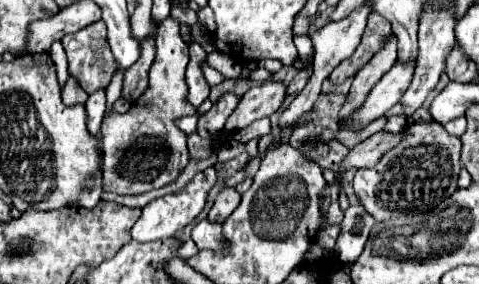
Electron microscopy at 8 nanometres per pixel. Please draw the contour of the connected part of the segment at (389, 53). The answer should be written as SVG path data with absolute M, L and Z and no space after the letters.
M391 34L389 38L383 40L379 52L373 54L373 58L355 74L353 86L349 90L347 102L343 104L339 118L345 118L357 104L361 104L361 100L365 100L369 88L377 84L377 80L381 80L381 76L395 64L395 54L397 54L397 36Z

